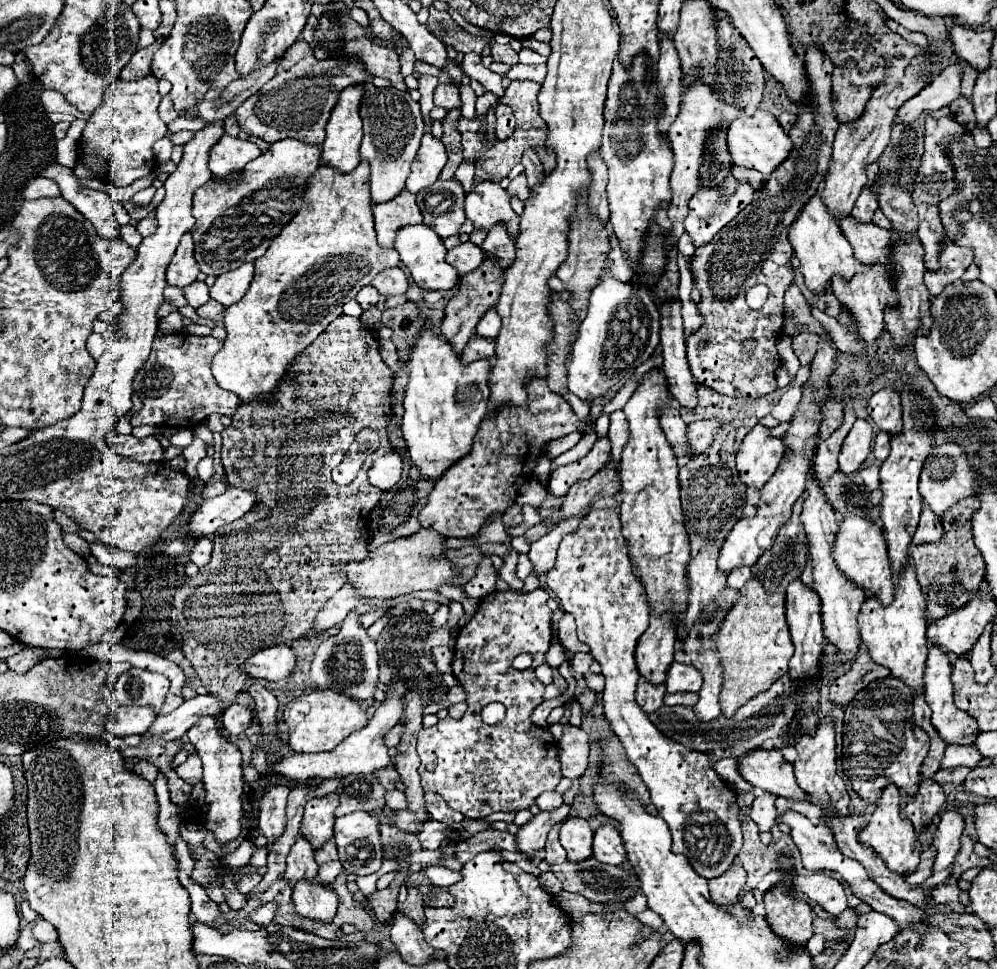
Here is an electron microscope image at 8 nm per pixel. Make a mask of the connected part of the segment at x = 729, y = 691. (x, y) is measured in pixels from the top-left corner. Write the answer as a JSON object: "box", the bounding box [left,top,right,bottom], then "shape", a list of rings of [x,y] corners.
{"box":[714,498,810,716],"shape":[[[804,498],[794,504],[792,518],[784,524],[784,528],[780,528],[772,548],[764,552],[764,556],[760,556],[760,560],[752,566],[752,576],[740,590],[742,596],[728,612],[720,632],[714,636],[724,666],[724,688],[720,698],[726,716],[732,716],[742,704],[752,700],[752,696],[768,690],[776,680],[780,680],[780,676],[788,672],[788,660],[794,654],[794,644],[784,618],[786,586],[802,576],[802,570],[810,558],[808,538],[800,522],[802,502]]]}

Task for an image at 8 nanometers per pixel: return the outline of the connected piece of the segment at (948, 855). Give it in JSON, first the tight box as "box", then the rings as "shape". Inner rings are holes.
{"box":[934,808,964,870],"shape":[[[950,808],[940,814],[936,832],[934,832],[934,848],[938,850],[934,870],[948,870],[952,866],[952,860],[956,852],[960,850],[960,838],[964,832],[964,816]]]}

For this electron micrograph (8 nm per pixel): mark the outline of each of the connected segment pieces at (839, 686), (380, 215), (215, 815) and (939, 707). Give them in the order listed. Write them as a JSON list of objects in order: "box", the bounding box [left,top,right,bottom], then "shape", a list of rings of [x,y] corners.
[{"box":[830,650,890,706],"shape":[[[860,650],[858,658],[854,660],[852,668],[836,678],[830,686],[830,702],[836,706],[848,706],[848,702],[860,692],[864,690],[870,682],[878,680],[878,678],[886,678],[890,676],[890,672],[878,664],[872,662],[872,658],[868,656],[866,650]]]},{"box":[372,190,422,248],"shape":[[[404,190],[386,204],[374,204],[372,212],[376,222],[378,244],[382,248],[394,248],[394,238],[400,228],[422,222],[422,214],[416,206],[416,196],[408,190]]]},{"box":[188,716,242,844],"shape":[[[200,716],[200,720],[188,730],[188,740],[194,744],[198,756],[204,762],[204,788],[206,788],[206,806],[204,806],[204,826],[214,832],[218,844],[228,844],[236,840],[242,832],[242,758],[236,744],[224,740],[216,728],[212,716]]]},{"box":[924,646,978,746],"shape":[[[930,646],[928,652],[928,660],[926,660],[926,674],[924,674],[924,682],[926,682],[926,704],[932,708],[932,726],[936,728],[936,732],[944,738],[946,744],[958,744],[958,746],[966,746],[972,744],[978,736],[978,728],[976,728],[976,720],[972,720],[972,716],[968,716],[964,710],[956,708],[954,700],[952,700],[952,666],[950,666],[950,658],[944,656],[944,652],[940,652],[940,648]]]}]

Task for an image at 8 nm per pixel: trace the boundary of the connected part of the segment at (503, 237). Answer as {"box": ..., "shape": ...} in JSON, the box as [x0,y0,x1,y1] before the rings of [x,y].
{"box":[480,224,516,270],"shape":[[[496,224],[488,232],[488,236],[486,236],[486,240],[482,242],[480,248],[484,250],[486,258],[492,258],[496,264],[500,264],[502,270],[512,266],[512,260],[514,260],[514,254],[516,254],[516,246],[514,246],[512,238],[508,236],[508,232],[506,232],[506,228],[502,224]]]}

